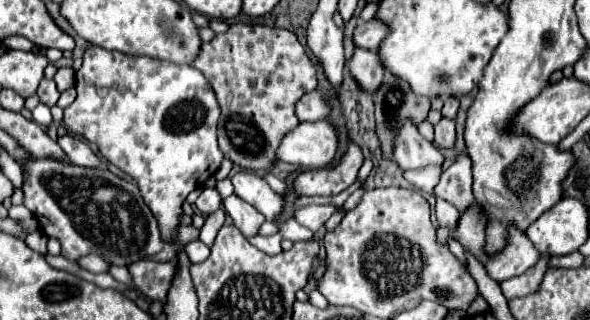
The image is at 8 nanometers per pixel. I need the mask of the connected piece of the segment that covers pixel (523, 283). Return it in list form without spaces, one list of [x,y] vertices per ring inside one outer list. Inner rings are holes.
[[[543,255],[541,261],[533,269],[527,269],[523,275],[517,275],[517,277],[511,277],[509,281],[503,281],[501,283],[503,295],[507,299],[515,299],[515,297],[525,297],[529,293],[535,293],[541,285],[541,277],[547,271],[547,261],[549,261],[549,257]]]

